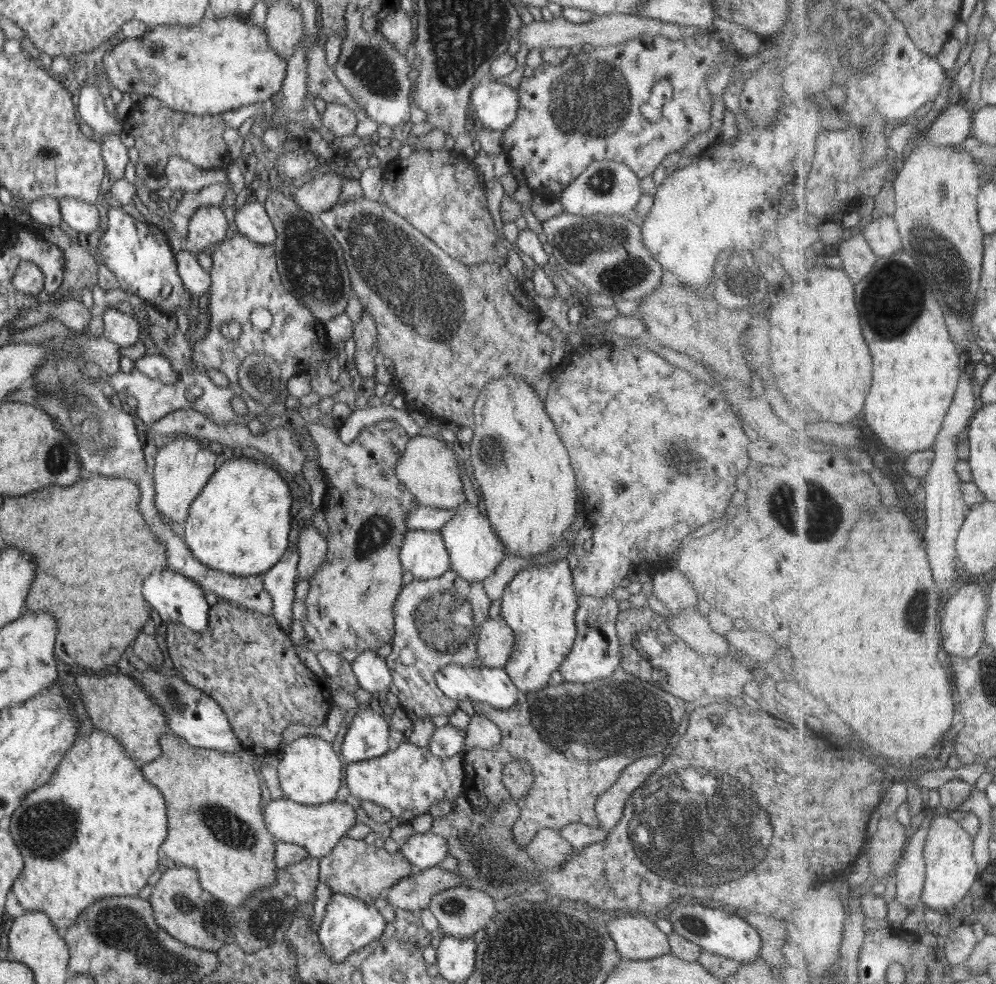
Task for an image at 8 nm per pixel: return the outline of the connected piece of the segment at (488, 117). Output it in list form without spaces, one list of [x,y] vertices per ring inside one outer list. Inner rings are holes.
[[[486,79],[470,92],[469,98],[469,108],[472,108],[475,113],[477,127],[481,128],[486,127],[487,129],[504,131],[514,122],[518,107],[520,107],[516,88],[506,86],[500,80],[490,81]]]

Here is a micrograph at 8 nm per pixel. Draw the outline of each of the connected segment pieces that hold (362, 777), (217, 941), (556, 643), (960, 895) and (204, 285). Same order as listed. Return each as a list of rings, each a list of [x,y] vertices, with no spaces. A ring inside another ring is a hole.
[[[410,741],[398,743],[394,750],[365,761],[350,762],[346,771],[346,783],[358,800],[372,800],[392,812],[396,818],[411,820],[429,812],[430,806],[448,796],[459,795],[464,785],[463,757],[439,757],[430,754],[428,746],[419,747]]]
[[[177,864],[168,867],[152,889],[149,901],[157,924],[184,944],[216,953],[234,939],[231,906],[206,892],[199,883],[198,873],[190,867]]]
[[[565,559],[520,571],[506,585],[500,598],[500,617],[514,632],[514,648],[504,668],[520,694],[536,692],[550,684],[550,674],[559,670],[571,651],[576,639],[577,597],[570,564]]]
[[[935,816],[929,821],[931,833],[927,844],[927,861],[929,862],[929,876],[923,900],[928,907],[937,911],[947,912],[964,901],[972,892],[972,889],[979,887],[980,862],[976,860],[976,840],[974,835],[959,820],[945,816]]]
[[[186,250],[175,254],[177,271],[187,291],[195,298],[208,292],[211,288],[211,273],[206,272],[197,261],[197,256]]]

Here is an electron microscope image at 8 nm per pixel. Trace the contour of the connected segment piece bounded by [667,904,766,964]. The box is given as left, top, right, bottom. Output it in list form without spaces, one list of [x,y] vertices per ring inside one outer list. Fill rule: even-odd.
[[[687,904],[676,907],[667,918],[673,931],[698,945],[702,950],[732,958],[741,964],[749,964],[759,956],[765,955],[766,948],[760,941],[760,935],[743,916],[726,914],[725,910]]]

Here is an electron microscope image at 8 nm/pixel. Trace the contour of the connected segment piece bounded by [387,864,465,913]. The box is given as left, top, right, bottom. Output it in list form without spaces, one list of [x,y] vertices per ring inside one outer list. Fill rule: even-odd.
[[[438,864],[400,879],[388,889],[387,901],[396,909],[418,913],[429,906],[435,894],[456,886],[465,886],[463,876],[446,871]]]

